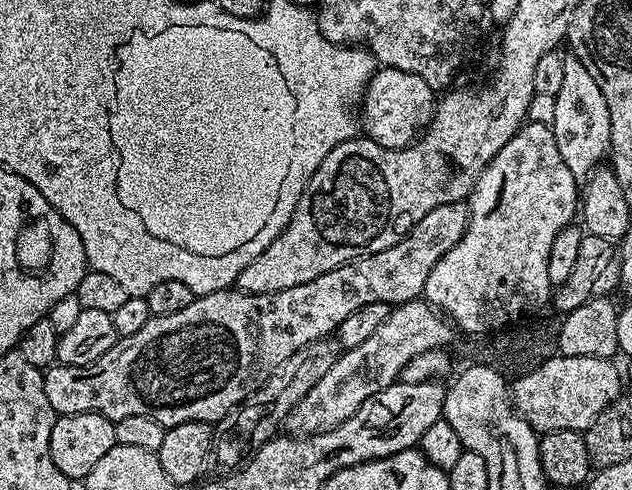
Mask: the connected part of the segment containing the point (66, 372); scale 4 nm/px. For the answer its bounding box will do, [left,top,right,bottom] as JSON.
[43,201,471,428]

